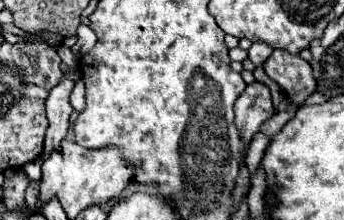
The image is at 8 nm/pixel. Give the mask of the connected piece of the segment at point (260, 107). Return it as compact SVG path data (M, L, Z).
M263 83L247 85L247 89L235 101L235 123L243 135L243 141L249 143L259 131L261 123L265 123L273 113L269 89Z

